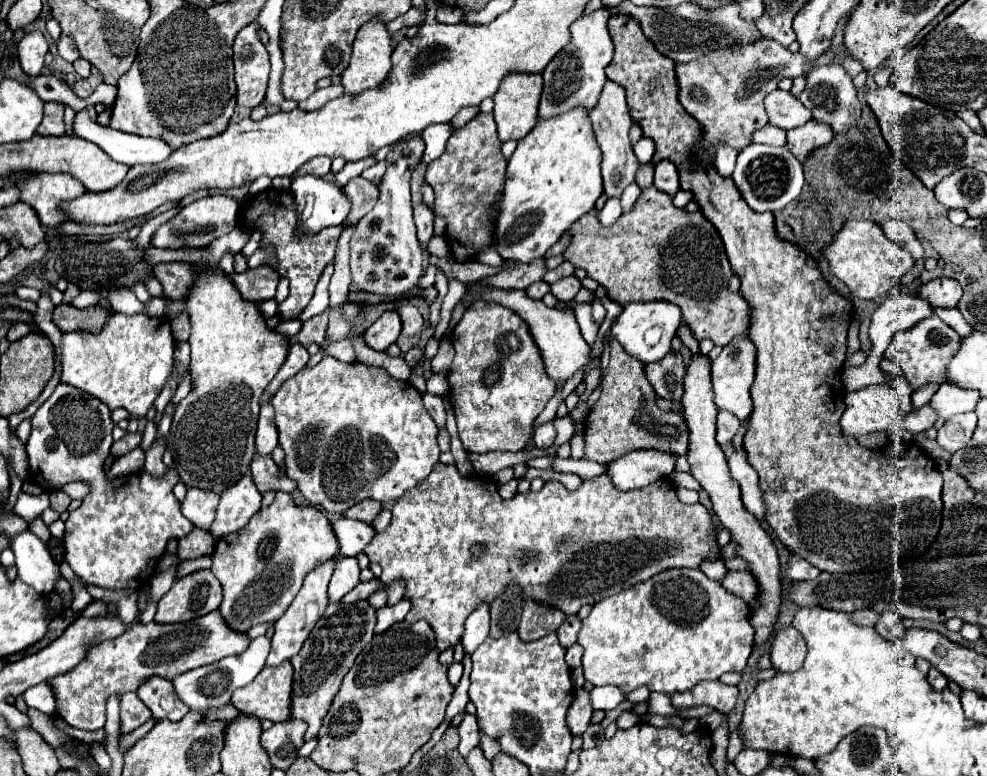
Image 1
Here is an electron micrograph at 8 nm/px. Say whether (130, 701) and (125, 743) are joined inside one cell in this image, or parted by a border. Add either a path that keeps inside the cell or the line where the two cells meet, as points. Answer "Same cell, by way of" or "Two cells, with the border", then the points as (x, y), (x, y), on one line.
Two cells, with the border (123, 734), (129, 734), (133, 732), (138, 727), (146, 723), (146, 721), (149, 721), (152, 718)

